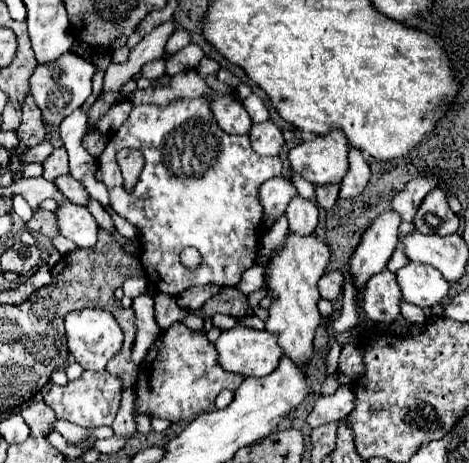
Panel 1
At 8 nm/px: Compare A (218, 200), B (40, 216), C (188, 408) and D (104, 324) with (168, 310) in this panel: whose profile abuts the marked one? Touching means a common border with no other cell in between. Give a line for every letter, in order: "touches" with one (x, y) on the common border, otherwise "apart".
A: touches (165, 293)
B: apart
C: touches (171, 325)
D: apart

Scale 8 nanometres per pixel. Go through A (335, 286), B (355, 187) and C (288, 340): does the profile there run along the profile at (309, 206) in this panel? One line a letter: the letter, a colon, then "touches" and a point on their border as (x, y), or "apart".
A: apart
B: apart
C: touches (300, 233)

